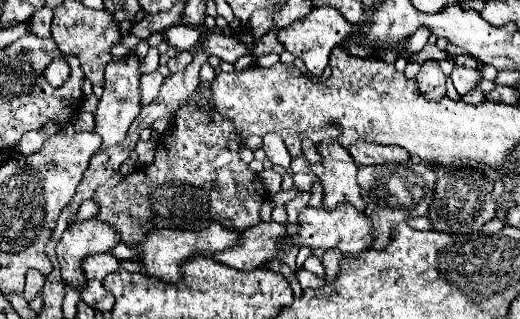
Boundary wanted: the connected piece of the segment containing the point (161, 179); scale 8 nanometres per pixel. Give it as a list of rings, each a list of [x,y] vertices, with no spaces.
[[[196,92],[184,104],[184,108],[178,110],[178,114],[172,120],[172,128],[158,140],[160,144],[156,146],[156,158],[148,168],[142,166],[138,172],[124,176],[120,184],[114,188],[98,188],[96,196],[92,198],[100,206],[94,218],[118,230],[126,246],[138,244],[140,240],[144,240],[144,236],[148,236],[148,232],[156,228],[200,230],[206,228],[206,224],[212,220],[218,220],[226,228],[236,228],[236,230],[246,230],[250,226],[260,224],[260,206],[266,198],[264,184],[260,176],[250,172],[248,164],[240,160],[238,156],[240,138],[236,136],[232,122],[224,120],[218,112],[214,112],[212,118],[206,120],[206,114],[198,110],[198,98],[200,92]]]

